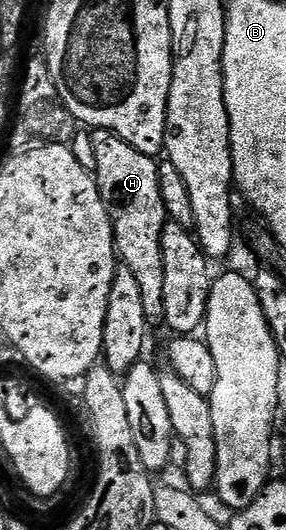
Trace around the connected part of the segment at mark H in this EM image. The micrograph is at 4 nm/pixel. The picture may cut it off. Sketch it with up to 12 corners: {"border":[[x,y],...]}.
{"border":[[94,130],[93,176],[118,260],[162,322],[161,231],[156,158]]}

